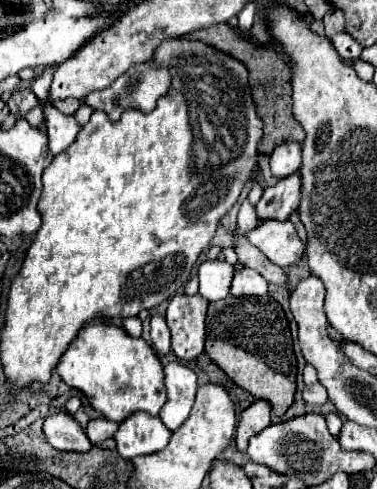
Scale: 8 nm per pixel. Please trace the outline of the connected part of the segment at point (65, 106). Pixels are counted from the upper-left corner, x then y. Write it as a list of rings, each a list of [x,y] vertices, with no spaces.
[[[61,99],[61,101],[55,101],[53,105],[55,105],[61,113],[65,113],[65,115],[73,115],[73,113],[79,109],[81,101],[77,101],[77,99]]]

